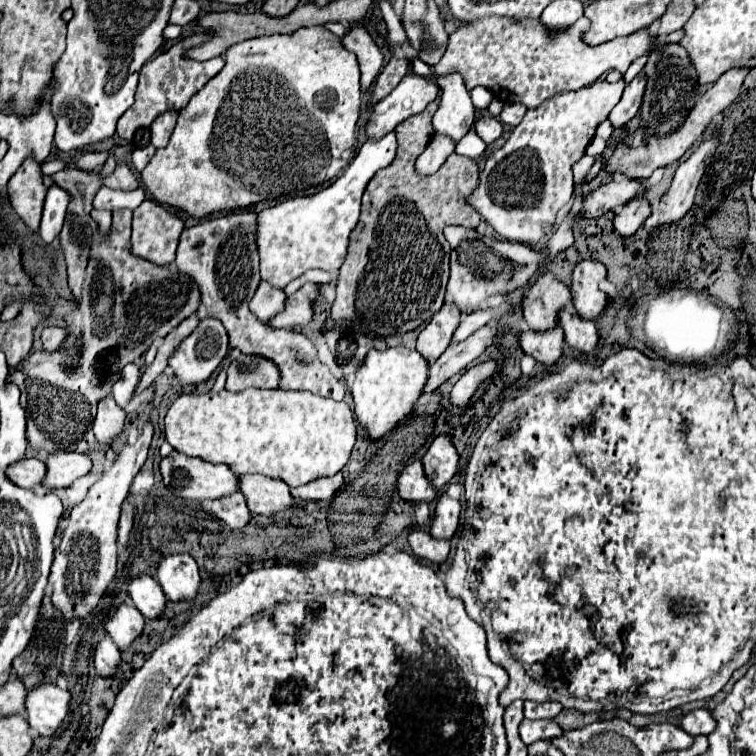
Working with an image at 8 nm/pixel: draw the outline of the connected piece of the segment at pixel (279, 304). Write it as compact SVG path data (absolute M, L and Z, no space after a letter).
M261 281L257 293L249 303L249 309L261 323L269 323L269 319L281 313L285 305L287 305L287 295L281 289L273 289L269 283Z

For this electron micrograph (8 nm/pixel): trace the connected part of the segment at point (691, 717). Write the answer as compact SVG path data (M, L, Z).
M695 709L689 715L685 715L679 725L693 737L709 735L717 729L717 721L715 721L711 709Z

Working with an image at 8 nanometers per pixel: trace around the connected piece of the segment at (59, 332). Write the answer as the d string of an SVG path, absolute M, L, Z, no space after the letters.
M43 327L41 341L43 341L45 351L53 353L53 351L61 349L61 345L65 343L65 337L67 337L67 329L65 327Z

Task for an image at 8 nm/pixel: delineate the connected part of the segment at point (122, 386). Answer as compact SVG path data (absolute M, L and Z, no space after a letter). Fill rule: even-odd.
M135 363L125 365L121 381L117 381L117 383L113 385L113 397L115 397L115 401L117 401L119 407L125 409L125 407L129 405L129 401L133 399L135 389L137 389L137 385L139 385L139 379L141 379L139 367L137 367Z

